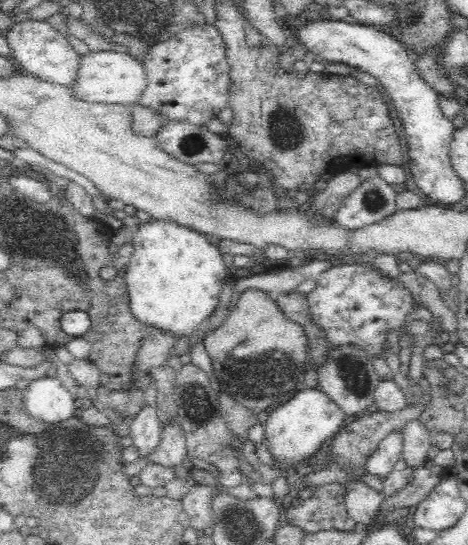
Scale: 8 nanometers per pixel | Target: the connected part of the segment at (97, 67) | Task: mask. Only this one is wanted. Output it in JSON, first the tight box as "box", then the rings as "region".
{"box":[67,50,147,104],"region":[[[91,50],[88,55],[79,57],[75,81],[71,81],[67,88],[71,90],[71,96],[87,103],[121,104],[125,101],[135,101],[135,97],[139,97],[145,85],[147,76],[144,75],[143,64],[127,52]]]}

